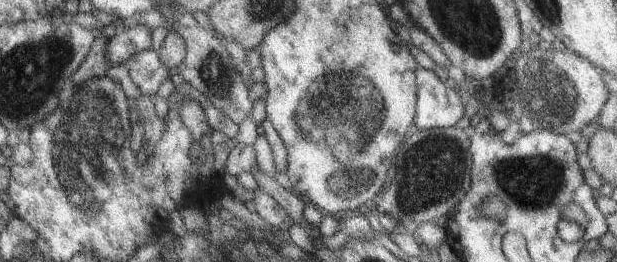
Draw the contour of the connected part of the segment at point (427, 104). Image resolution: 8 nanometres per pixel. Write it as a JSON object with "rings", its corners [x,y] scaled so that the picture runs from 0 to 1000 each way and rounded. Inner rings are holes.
{"rings":[[[676,256],[673,267],[673,431],[660,511],[676,496],[723,489],[741,473],[752,405],[744,385],[744,336],[715,313],[700,271]]]}

